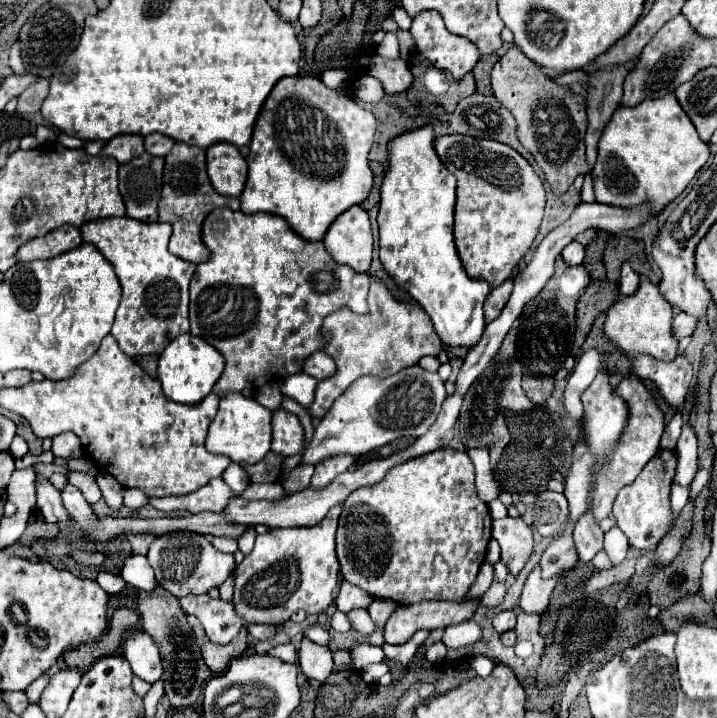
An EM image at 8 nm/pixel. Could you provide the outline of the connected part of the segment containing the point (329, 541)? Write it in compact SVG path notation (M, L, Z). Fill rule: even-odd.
M340 505L338 509L330 509L330 513L320 521L320 525L314 525L314 529L274 529L270 537L258 535L256 545L252 553L244 557L244 561L234 571L234 595L232 603L236 613L248 623L248 625L284 625L290 621L292 613L298 609L304 609L306 613L322 613L330 603L334 603L338 595L338 571L340 561L336 557L336 525L338 525Z

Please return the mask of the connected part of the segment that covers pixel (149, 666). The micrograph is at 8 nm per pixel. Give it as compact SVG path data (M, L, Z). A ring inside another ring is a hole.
M132 629L126 633L122 641L122 655L130 663L132 671L148 681L154 683L162 675L162 659L158 653L158 645L154 645L152 637L142 629Z

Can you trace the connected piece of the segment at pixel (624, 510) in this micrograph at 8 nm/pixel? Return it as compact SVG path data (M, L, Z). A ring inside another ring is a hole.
M660 449L656 453L656 457L644 465L640 475L634 479L634 483L626 485L618 493L612 515L614 515L618 527L624 531L624 535L628 537L628 541L634 549L640 549L640 551L654 549L660 543L660 539L668 533L668 527L672 523L670 487L674 481L676 465L678 465L676 453L672 449Z

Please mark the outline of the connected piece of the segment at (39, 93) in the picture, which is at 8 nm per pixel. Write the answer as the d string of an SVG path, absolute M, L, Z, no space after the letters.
M48 79L34 81L20 97L18 97L18 111L20 113L36 113L46 99L48 93Z

